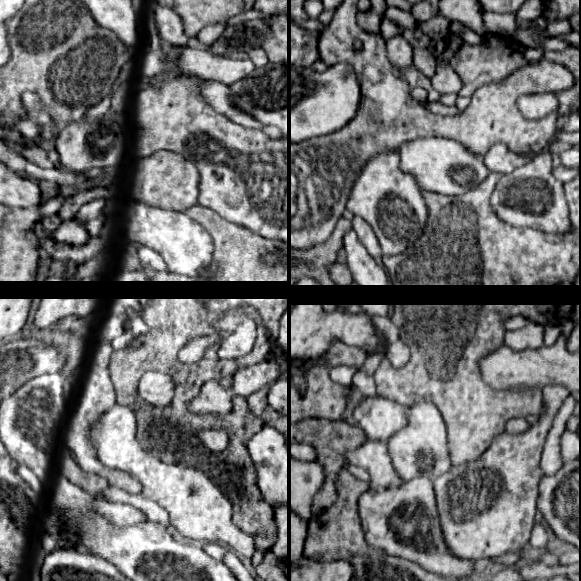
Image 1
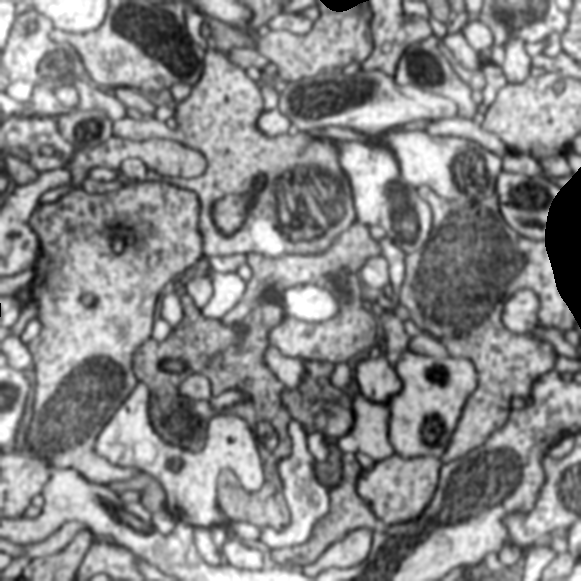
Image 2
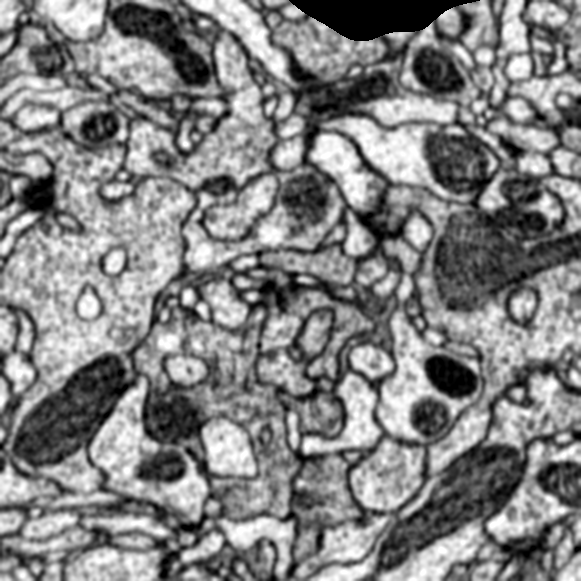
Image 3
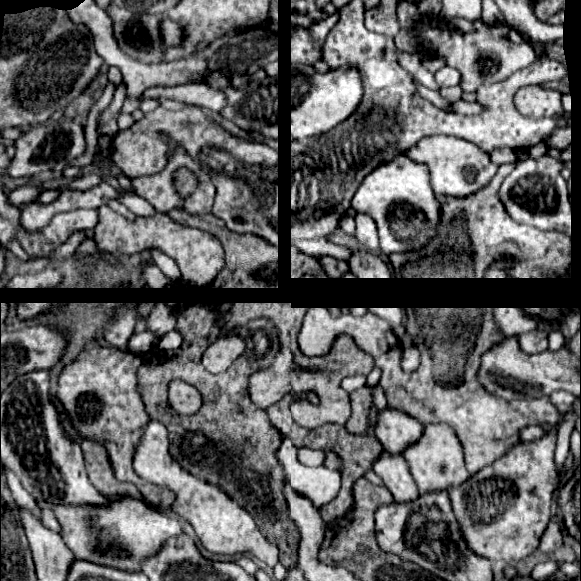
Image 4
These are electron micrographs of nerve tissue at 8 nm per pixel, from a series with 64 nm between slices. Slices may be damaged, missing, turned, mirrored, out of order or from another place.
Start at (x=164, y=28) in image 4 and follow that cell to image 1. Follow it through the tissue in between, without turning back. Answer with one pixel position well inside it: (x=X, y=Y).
(x=170, y=24)

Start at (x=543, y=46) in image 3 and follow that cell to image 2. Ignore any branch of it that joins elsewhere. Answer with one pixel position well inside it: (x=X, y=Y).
(x=554, y=42)

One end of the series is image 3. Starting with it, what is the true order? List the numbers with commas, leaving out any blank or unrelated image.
3, 2, 1, 4

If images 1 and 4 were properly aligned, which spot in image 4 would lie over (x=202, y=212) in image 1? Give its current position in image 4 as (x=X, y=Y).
(x=215, y=225)

